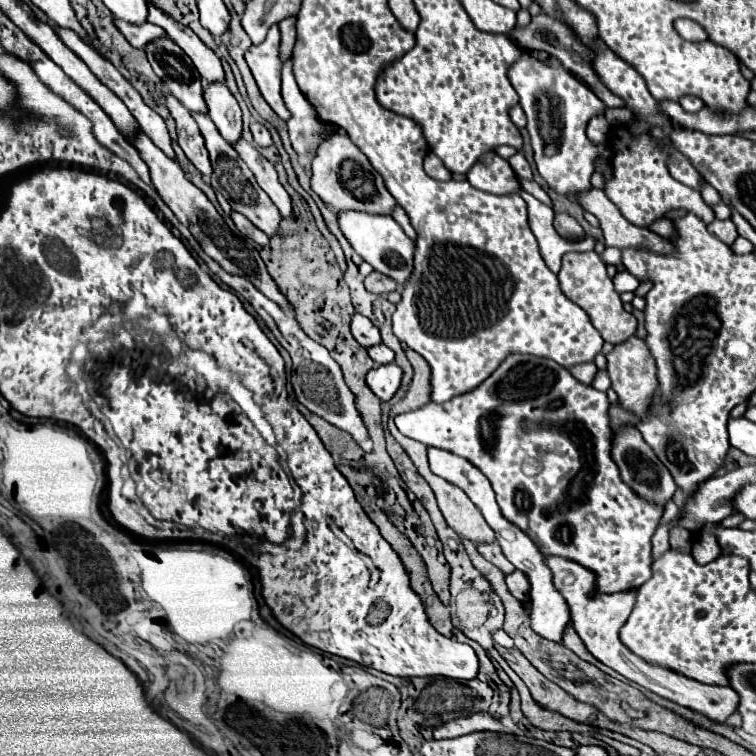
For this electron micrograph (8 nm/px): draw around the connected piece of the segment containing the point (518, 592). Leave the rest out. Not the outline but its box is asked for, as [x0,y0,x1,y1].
[507,570,529,600]

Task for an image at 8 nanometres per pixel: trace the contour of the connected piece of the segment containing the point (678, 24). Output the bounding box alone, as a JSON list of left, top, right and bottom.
[675,18,707,42]

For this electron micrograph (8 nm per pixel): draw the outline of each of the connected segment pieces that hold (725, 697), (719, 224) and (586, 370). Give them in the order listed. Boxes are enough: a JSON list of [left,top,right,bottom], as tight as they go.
[[545,556,739,724],[709,220,739,244],[569,362,597,384]]

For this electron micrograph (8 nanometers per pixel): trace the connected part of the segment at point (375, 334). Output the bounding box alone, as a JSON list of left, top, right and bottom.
[351,312,381,348]

